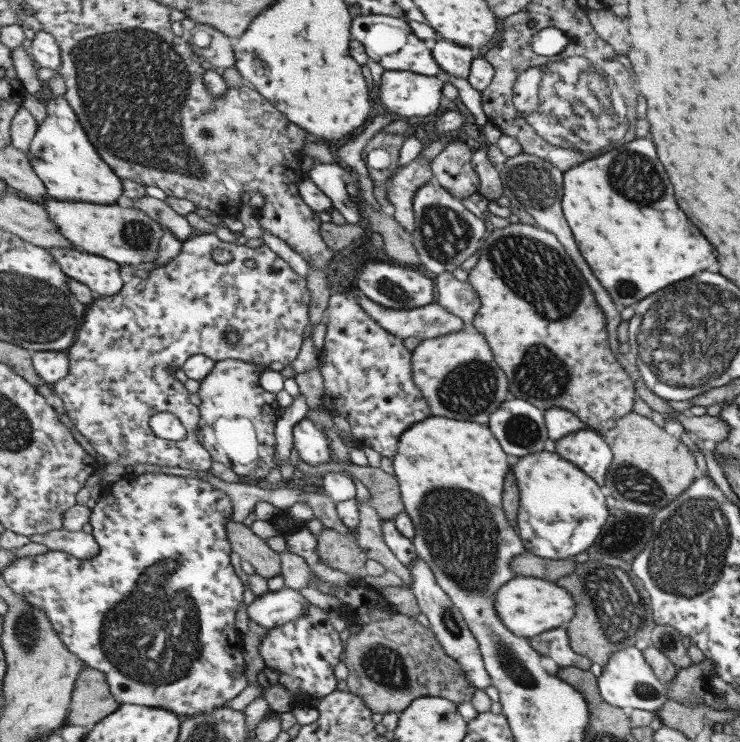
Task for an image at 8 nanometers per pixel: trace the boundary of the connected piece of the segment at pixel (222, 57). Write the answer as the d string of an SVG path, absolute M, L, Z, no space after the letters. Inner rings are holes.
M199 23L194 30L201 30L210 36L210 43L203 47L197 48L196 52L215 66L218 70L236 67L237 57L235 57L234 39L217 28Z

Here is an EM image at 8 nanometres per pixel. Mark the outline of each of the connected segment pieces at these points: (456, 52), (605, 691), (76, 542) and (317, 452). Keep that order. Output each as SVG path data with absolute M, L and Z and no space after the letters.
M442 37L432 44L432 47L433 56L441 71L455 78L469 78L471 64L479 53Z
M635 647L613 652L607 666L602 667L601 676L598 677L598 686L608 703L629 712L634 709L659 711L670 698L668 688L659 681L654 667L647 662L644 651Z
M65 526L47 534L33 534L31 541L45 545L49 551L68 553L79 559L93 559L100 554L100 545L93 533L71 531Z
M305 418L294 429L294 449L302 460L310 466L321 466L333 462L333 452L327 436L320 426Z

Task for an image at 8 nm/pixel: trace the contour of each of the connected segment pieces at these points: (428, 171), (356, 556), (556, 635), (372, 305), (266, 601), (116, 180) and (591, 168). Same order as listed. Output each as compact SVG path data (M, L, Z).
M421 155L400 167L399 172L393 176L393 186L389 188L389 201L396 211L393 215L410 233L415 232L416 228L413 199L419 187L429 183L433 178L432 160Z
M324 527L318 538L319 557L333 570L341 570L357 577L359 580L367 576L367 554L358 545L357 539L342 531Z
M566 625L547 631L537 637L531 637L530 641L541 655L552 658L559 668L588 669L593 664L591 658L575 652L571 646L570 634Z
M357 287L351 289L353 293L357 293L359 297L359 303L363 305L363 309L374 318L375 321L379 322L379 325L385 327L385 329L391 331L399 338L418 338L418 339L430 339L447 334L451 334L457 331L461 331L468 328L468 325L462 318L455 316L450 313L449 310L445 309L439 302L431 303L421 308L415 308L413 310L393 310L387 308L387 306L381 306L378 302L373 302L369 296L365 294Z
M285 587L283 590L277 592L267 592L263 596L256 597L256 599L247 606L248 617L257 622L260 626L263 626L267 630L274 629L289 622L299 620L305 612L307 612L307 606L309 606L309 600L299 592L297 589Z
M65 94L52 96L46 101L47 117L39 122L39 128L28 158L35 172L47 187L47 198L63 202L91 202L91 204L114 205L124 195L122 178L107 164L99 154L98 147L91 142L90 135L79 122L79 116Z
M643 138L627 142L611 152L583 161L564 176L565 216L585 260L617 304L634 306L635 302L673 282L689 278L701 270L717 268L713 246L679 208L669 174L651 140Z

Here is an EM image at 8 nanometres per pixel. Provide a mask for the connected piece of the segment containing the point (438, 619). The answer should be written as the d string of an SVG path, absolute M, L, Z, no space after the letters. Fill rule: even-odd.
M418 556L415 562L411 564L410 569L411 575L413 575L411 590L414 593L420 610L427 616L430 628L437 634L439 642L443 644L443 650L461 664L463 672L467 674L467 678L471 680L471 685L475 689L482 690L492 686L492 678L489 672L487 672L478 639L473 634L471 628L469 628L463 612L455 606L451 596L437 582L435 572L431 570L431 566Z

